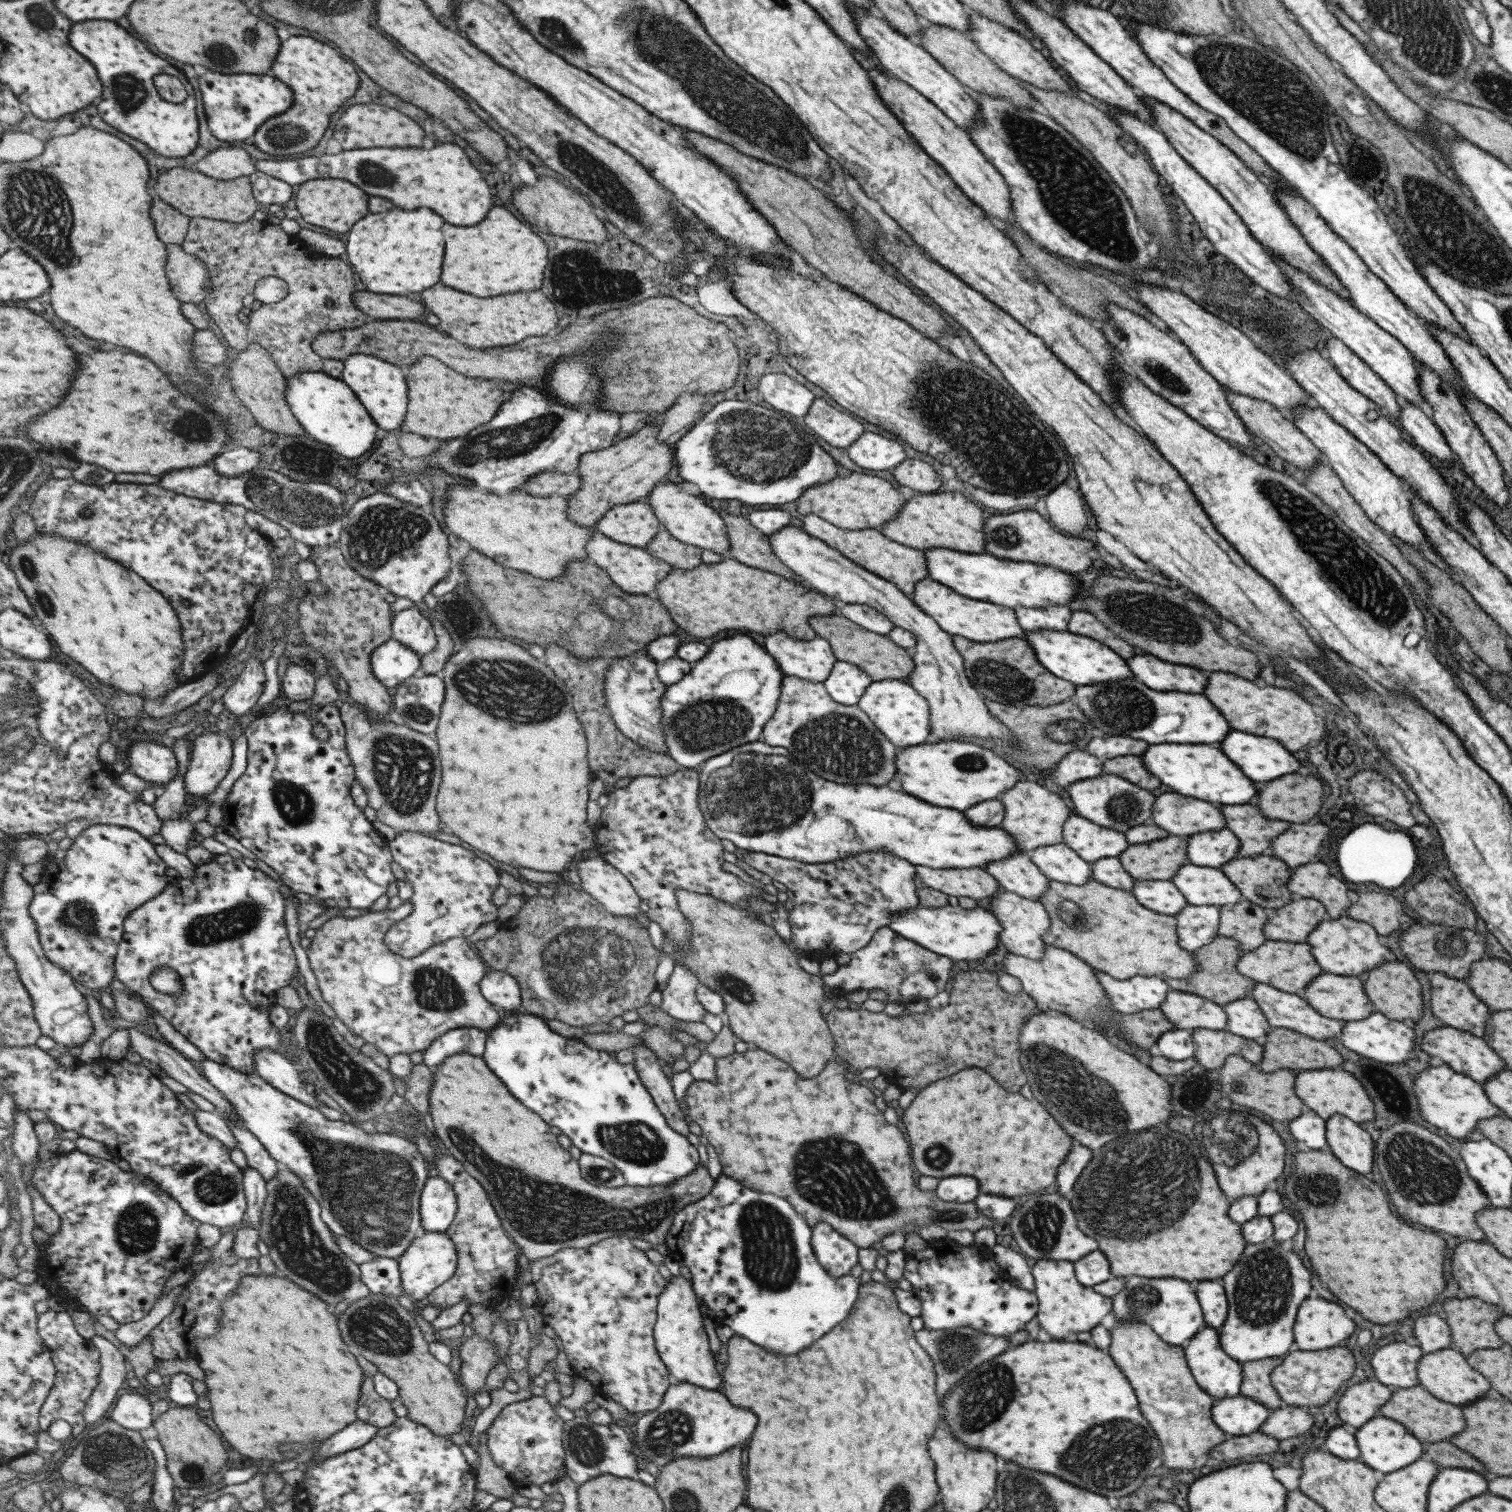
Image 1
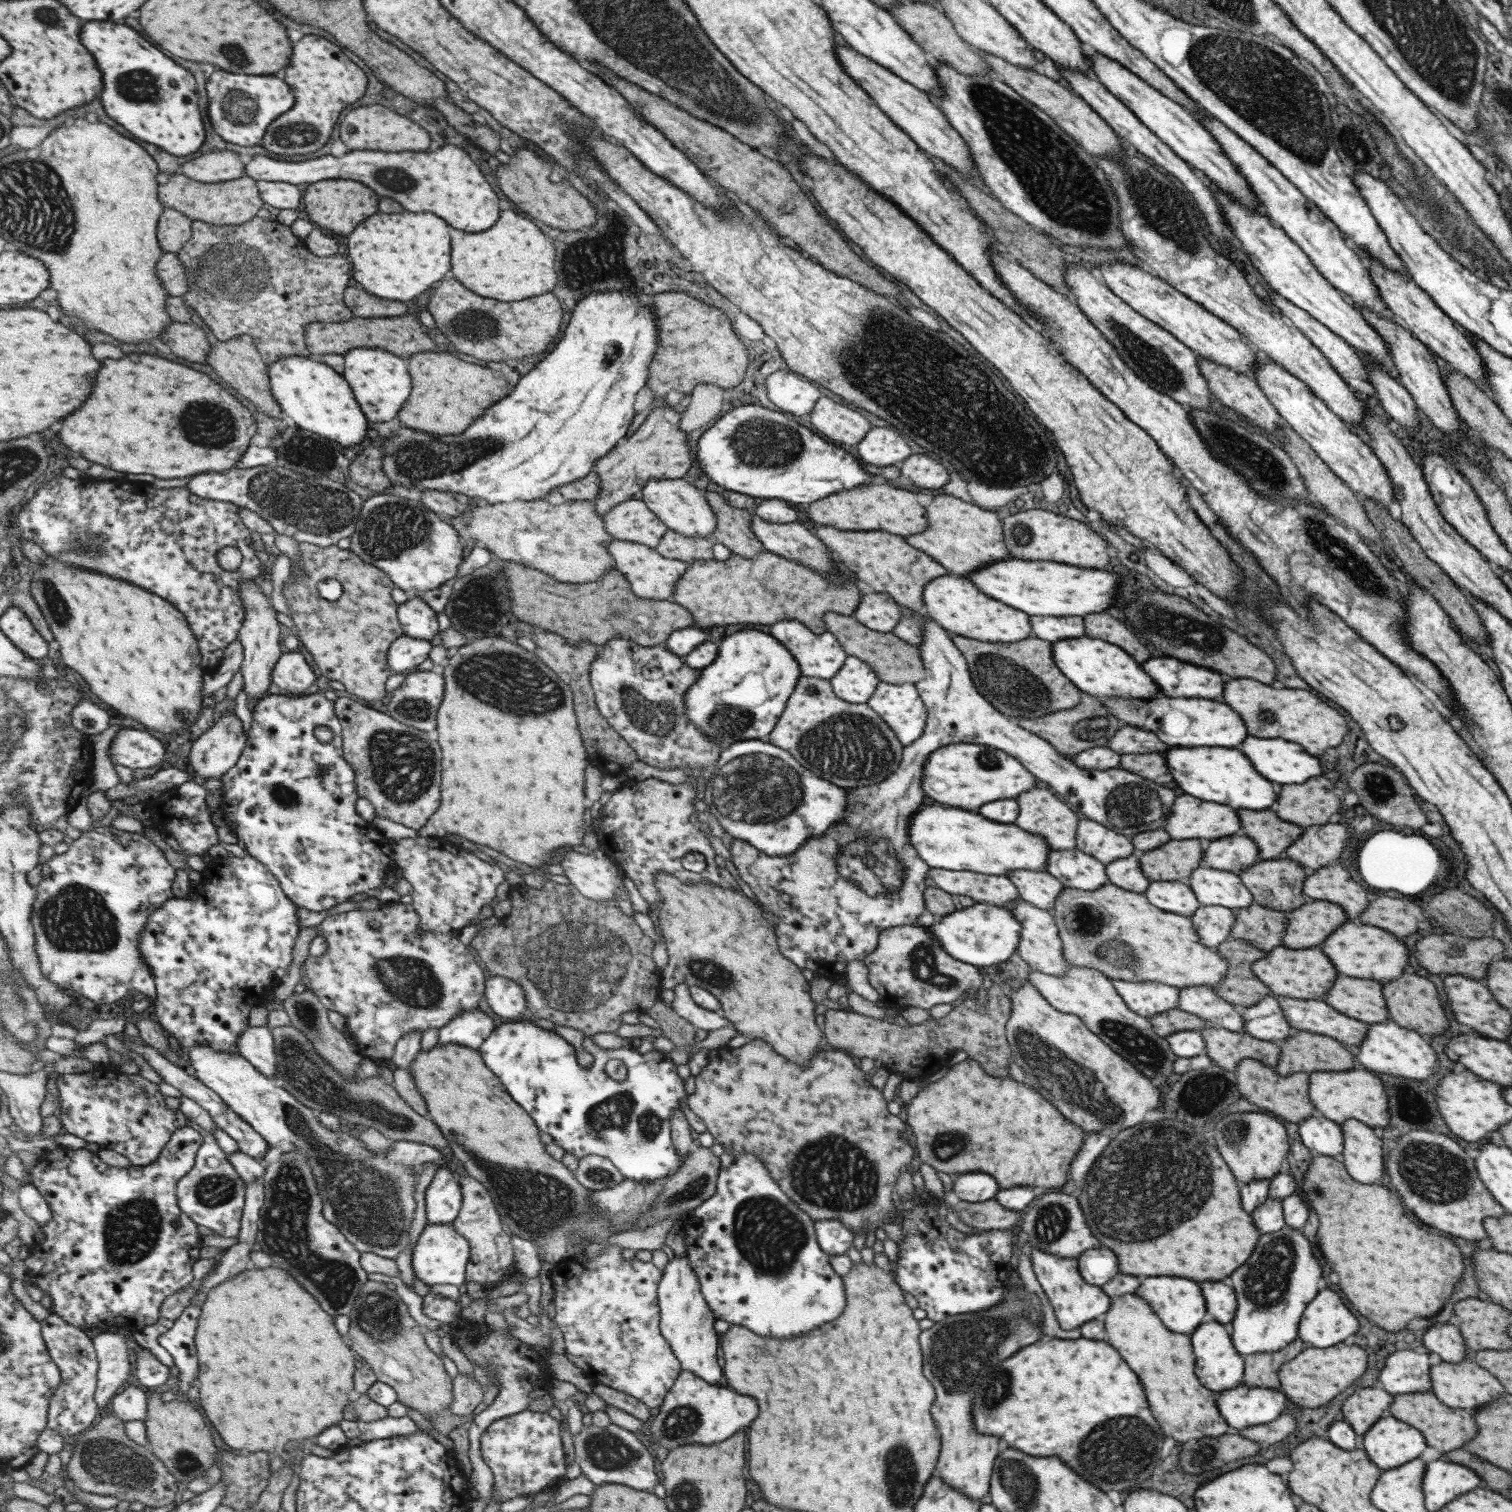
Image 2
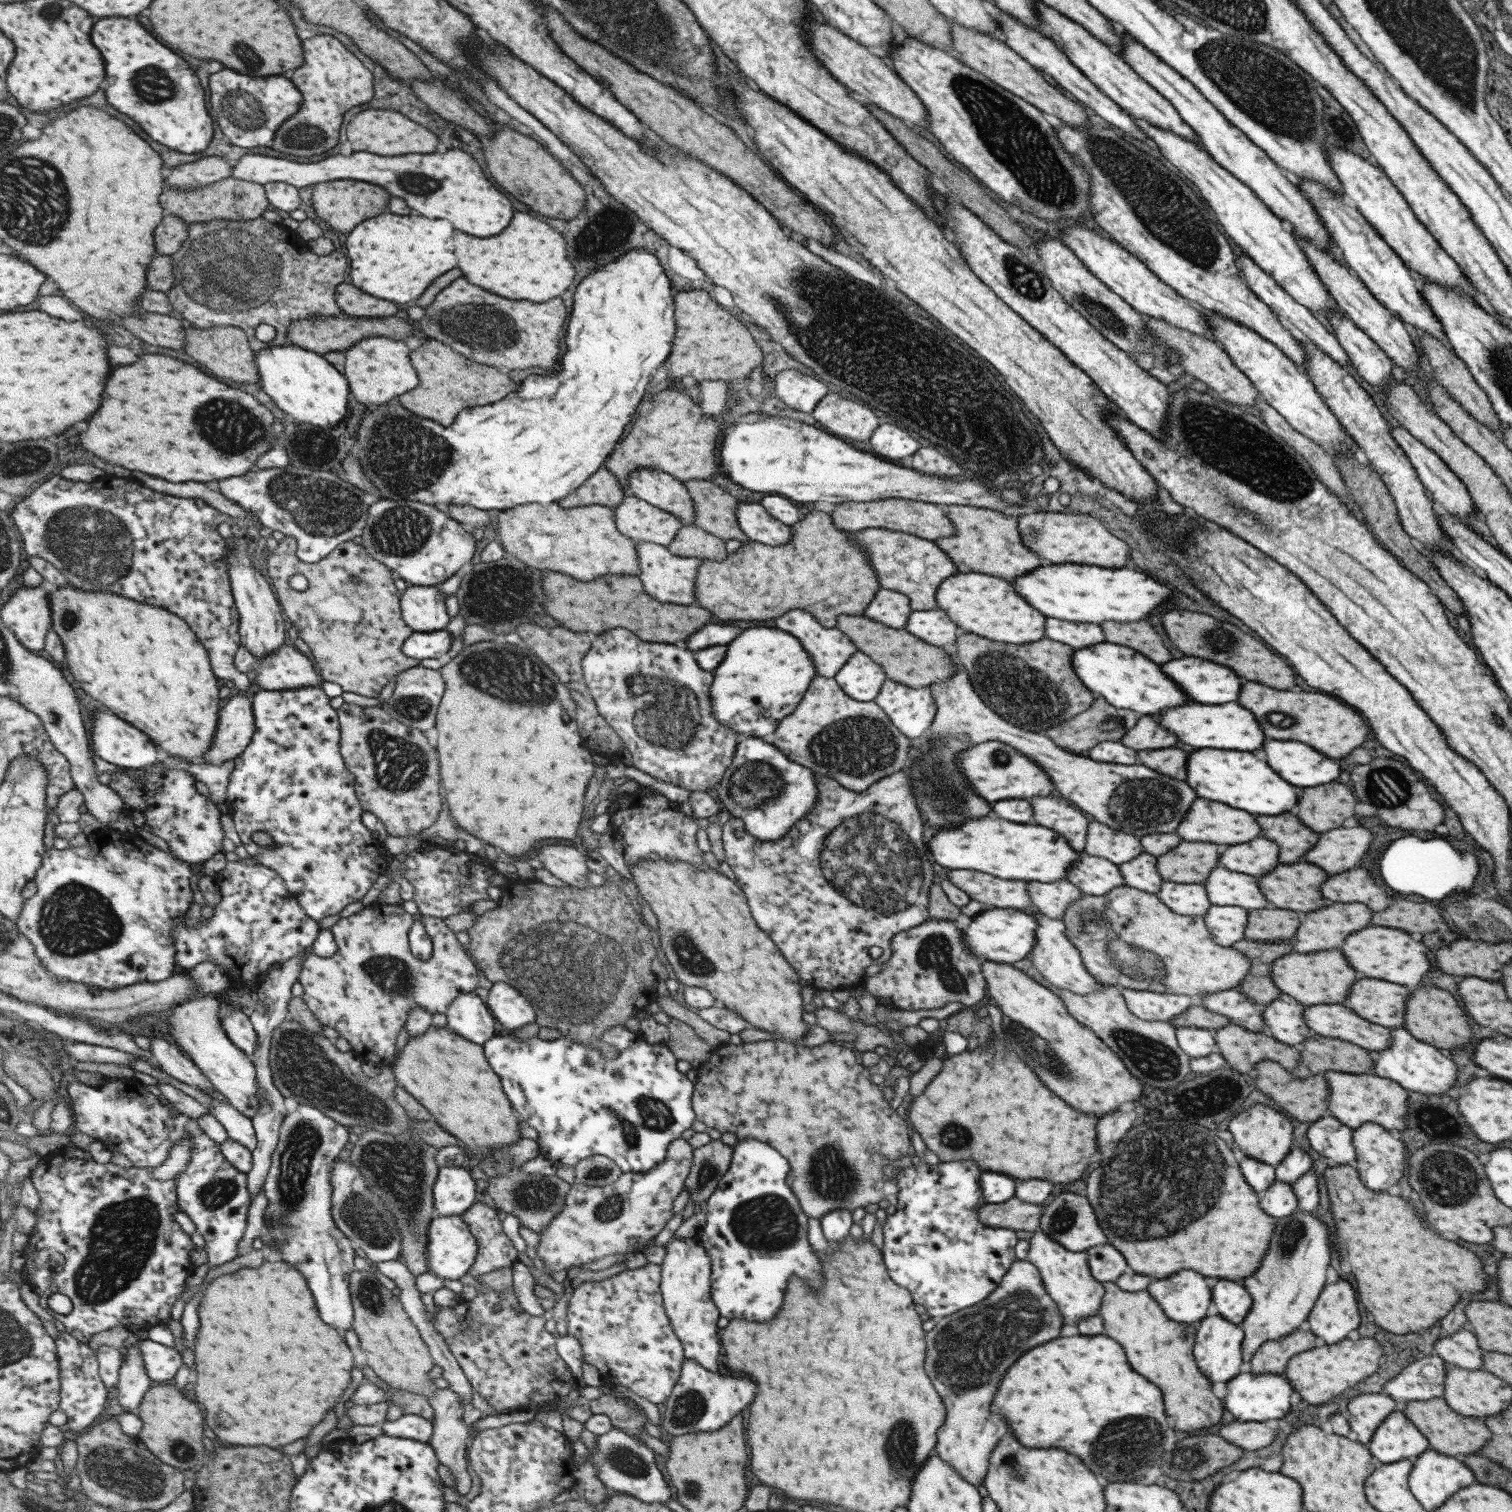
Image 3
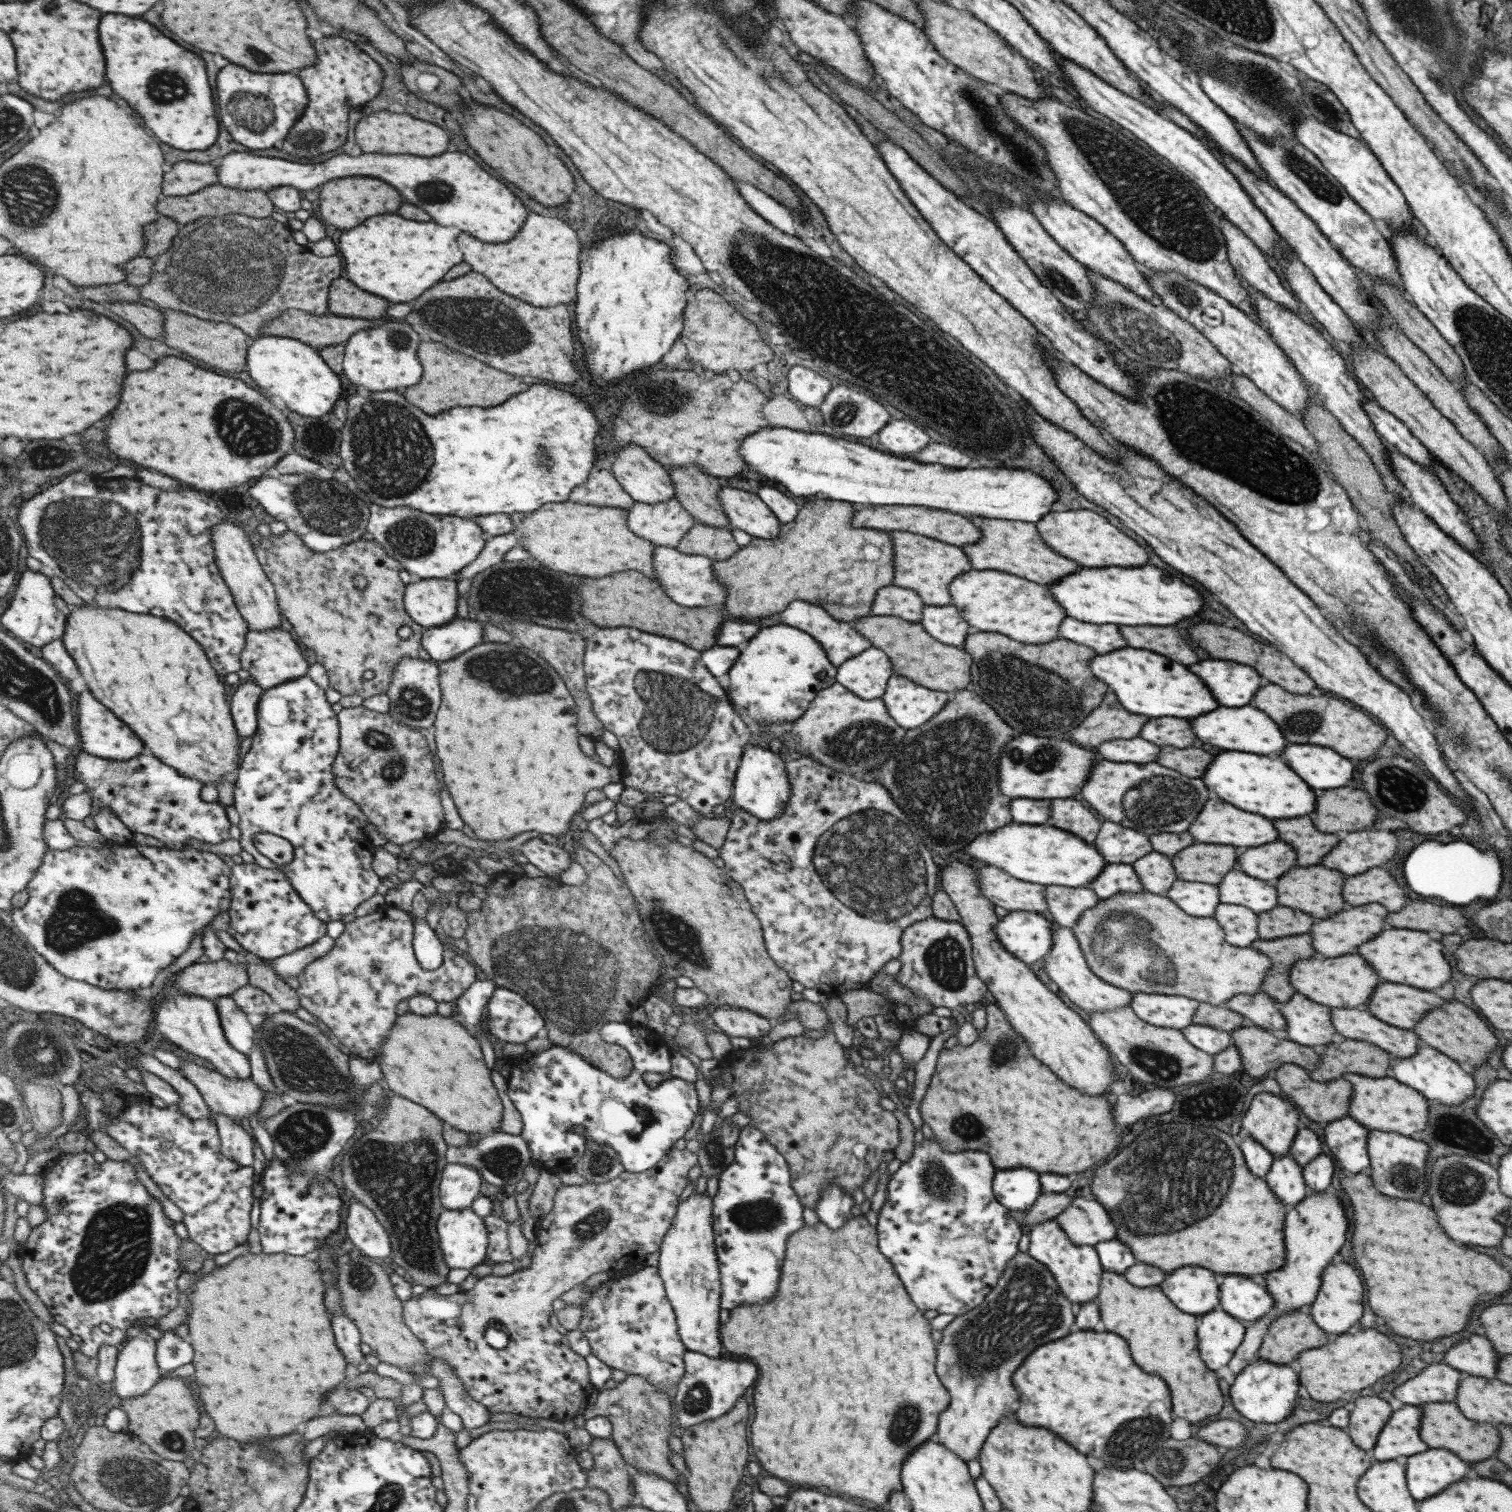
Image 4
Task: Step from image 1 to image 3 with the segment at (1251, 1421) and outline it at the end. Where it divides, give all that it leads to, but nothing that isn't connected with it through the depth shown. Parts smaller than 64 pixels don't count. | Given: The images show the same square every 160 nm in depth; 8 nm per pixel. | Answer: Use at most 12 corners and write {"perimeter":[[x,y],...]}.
{"perimeter":[[1237,1373],[1222,1404],[1235,1421],[1289,1412],[1283,1374]]}

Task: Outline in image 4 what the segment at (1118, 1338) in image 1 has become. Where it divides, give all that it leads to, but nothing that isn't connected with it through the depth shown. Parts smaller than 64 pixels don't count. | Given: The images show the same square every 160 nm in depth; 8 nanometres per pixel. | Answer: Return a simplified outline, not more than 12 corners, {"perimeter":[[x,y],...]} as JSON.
{"perimeter":[[1102,1273],[1107,1332],[1161,1376],[1173,1414],[1196,1426],[1221,1410],[1198,1353],[1197,1316],[1159,1285]]}

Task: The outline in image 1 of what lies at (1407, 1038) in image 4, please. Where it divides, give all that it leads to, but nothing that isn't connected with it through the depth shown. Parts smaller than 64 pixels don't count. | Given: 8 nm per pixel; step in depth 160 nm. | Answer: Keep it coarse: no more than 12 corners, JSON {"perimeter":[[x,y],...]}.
{"perimeter":[[1255,983],[1251,997],[1269,1026],[1324,1041],[1346,1021],[1317,1014],[1295,994]]}

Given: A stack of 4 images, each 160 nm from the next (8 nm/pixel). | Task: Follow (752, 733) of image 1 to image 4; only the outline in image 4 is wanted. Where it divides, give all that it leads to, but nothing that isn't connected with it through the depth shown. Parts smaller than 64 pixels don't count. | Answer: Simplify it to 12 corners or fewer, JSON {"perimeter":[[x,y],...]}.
{"perimeter":[[761,628],[728,671],[749,726],[797,720],[817,672],[835,666],[809,634]]}

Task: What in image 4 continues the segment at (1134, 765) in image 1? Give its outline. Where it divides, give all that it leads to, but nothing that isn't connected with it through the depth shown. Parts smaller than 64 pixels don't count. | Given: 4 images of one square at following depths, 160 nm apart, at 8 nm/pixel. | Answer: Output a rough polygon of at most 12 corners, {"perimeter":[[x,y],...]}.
{"perimeter":[[1161,748],[1157,762],[1185,776],[1201,776],[1213,760],[1199,748]]}

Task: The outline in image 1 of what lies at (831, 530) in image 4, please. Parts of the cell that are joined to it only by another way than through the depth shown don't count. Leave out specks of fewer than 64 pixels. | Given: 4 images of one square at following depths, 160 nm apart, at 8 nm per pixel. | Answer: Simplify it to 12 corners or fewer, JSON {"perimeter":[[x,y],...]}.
{"perimeter":[[738,560],[674,568],[658,584],[680,628],[779,630],[808,641],[819,591]]}

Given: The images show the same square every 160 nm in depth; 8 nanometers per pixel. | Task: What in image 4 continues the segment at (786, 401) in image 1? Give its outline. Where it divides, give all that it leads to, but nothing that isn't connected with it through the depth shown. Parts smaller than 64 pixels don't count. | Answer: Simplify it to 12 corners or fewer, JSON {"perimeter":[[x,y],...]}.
{"perimeter":[[794,365],[786,375],[788,394],[819,406],[832,382]]}

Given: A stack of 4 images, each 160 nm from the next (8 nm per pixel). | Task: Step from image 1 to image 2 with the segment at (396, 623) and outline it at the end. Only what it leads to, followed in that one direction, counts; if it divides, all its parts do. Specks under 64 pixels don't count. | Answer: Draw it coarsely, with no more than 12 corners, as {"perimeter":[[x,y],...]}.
{"perimeter":[[413,597],[399,605],[405,635],[436,642],[437,611]]}

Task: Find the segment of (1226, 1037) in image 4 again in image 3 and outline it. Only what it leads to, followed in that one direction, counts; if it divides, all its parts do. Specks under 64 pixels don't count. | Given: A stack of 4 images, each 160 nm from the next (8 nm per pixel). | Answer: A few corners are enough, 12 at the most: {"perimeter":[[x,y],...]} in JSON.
{"perimeter":[[1179,1027],[1179,1048],[1190,1058],[1217,1052],[1214,1029]]}

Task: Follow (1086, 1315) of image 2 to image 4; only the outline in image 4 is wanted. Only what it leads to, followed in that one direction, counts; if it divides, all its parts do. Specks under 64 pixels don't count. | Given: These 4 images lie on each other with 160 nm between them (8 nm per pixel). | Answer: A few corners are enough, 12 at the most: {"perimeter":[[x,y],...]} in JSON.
{"perimeter":[[1053,1219],[1035,1224],[1029,1256],[1074,1308],[1097,1297],[1094,1247],[1074,1245]]}

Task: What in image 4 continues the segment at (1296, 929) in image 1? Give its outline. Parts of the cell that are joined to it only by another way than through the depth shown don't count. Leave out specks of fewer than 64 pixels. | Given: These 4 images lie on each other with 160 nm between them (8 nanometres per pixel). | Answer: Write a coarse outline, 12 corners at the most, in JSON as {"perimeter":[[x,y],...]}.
{"perimeter":[[1381,904],[1339,911],[1313,924],[1313,950],[1327,958],[1381,932]]}

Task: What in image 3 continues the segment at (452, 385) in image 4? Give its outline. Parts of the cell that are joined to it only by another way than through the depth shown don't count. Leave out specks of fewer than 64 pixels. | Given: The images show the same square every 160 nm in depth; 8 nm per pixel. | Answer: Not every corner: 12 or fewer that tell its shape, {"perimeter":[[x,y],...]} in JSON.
{"perimeter":[[439,340],[415,350],[411,412],[451,426],[517,384]]}

